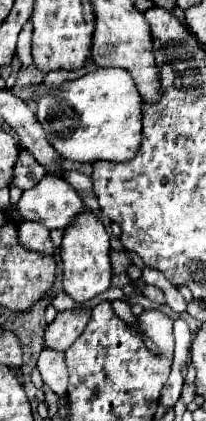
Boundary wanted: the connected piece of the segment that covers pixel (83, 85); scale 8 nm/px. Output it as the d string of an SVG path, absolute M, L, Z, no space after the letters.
M96 69L76 81L66 81L58 89L46 89L44 85L32 87L34 103L38 105L38 121L44 125L44 131L54 145L54 149L76 163L94 163L94 161L116 161L124 163L136 157L142 145L142 97L136 89L134 79L128 71L122 69Z

